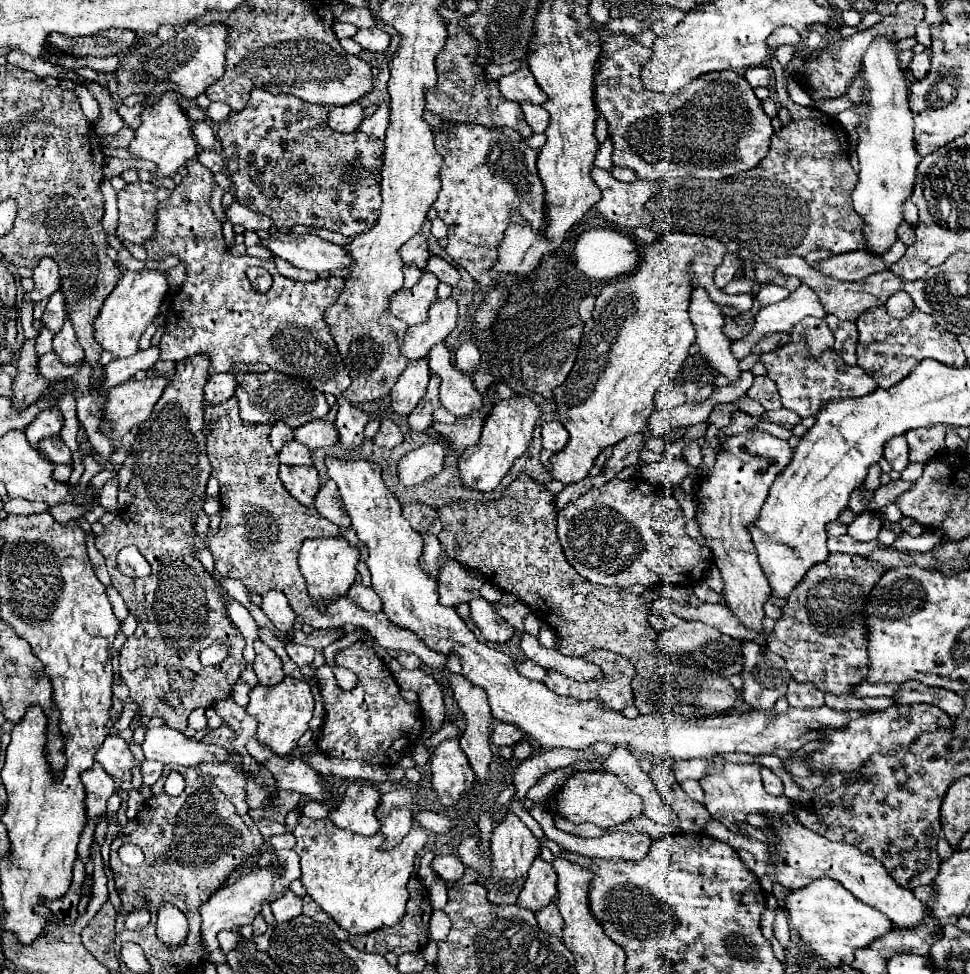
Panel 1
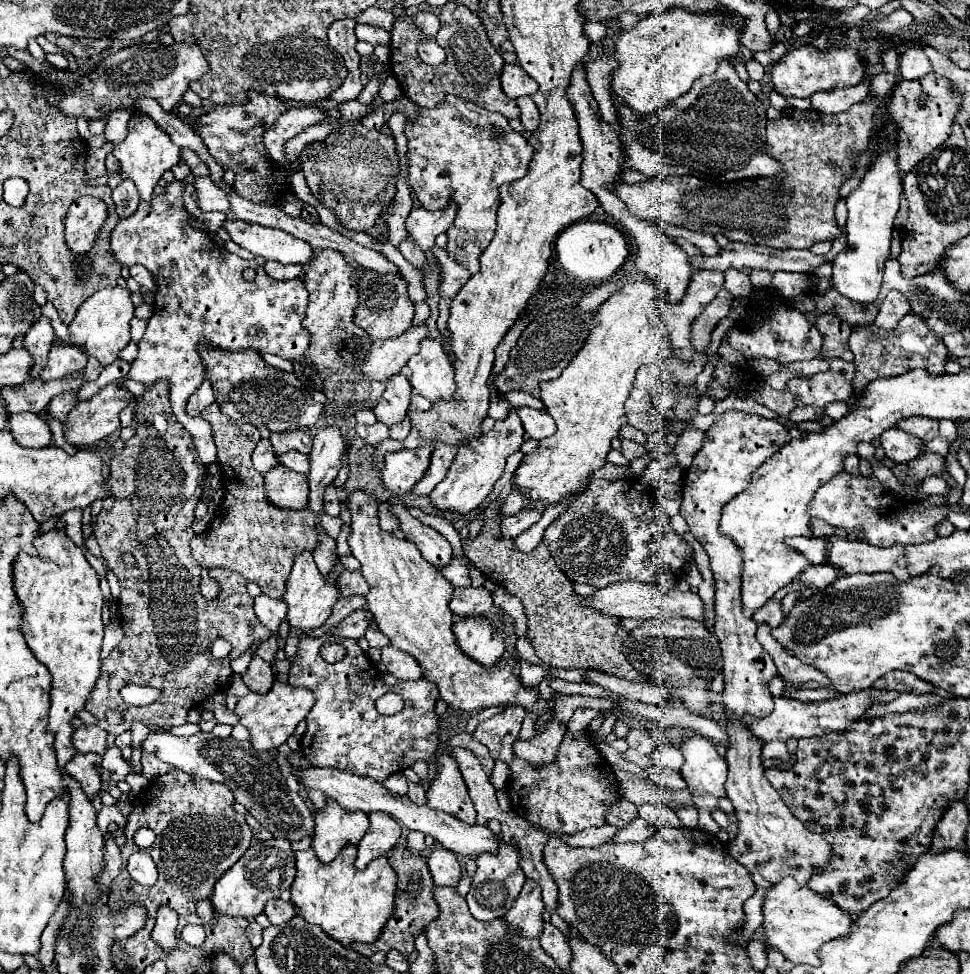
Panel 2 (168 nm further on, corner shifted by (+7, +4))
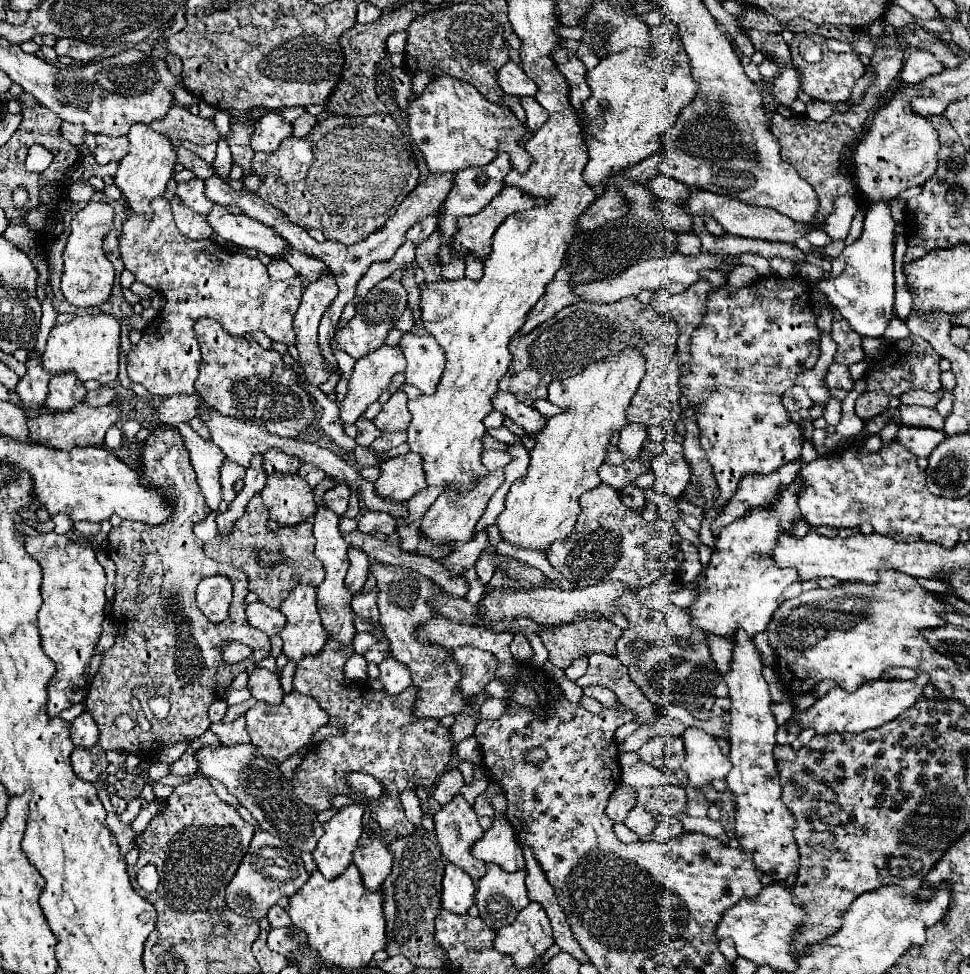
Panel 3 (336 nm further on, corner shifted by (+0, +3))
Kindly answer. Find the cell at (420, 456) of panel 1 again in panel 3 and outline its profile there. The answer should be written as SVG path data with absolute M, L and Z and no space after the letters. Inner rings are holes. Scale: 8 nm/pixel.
M415 453L393 457L381 463L381 475L375 481L375 493L389 501L405 503L415 493L425 489L425 473L421 459Z

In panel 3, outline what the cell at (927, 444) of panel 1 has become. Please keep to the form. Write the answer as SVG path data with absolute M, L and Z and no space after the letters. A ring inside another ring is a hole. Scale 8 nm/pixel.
M901 405L899 407L901 423L909 427L931 427L931 429L943 429L943 417L937 413L935 407L923 407L923 405Z

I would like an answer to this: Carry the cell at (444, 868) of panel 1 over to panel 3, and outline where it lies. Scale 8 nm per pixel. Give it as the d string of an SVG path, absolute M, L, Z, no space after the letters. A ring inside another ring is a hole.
M447 863L443 875L441 909L455 915L465 915L473 905L473 895L475 895L473 879L463 869L457 869L455 865Z

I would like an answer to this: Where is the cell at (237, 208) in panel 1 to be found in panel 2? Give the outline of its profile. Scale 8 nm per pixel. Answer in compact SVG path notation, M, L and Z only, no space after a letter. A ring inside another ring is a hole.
M200 176L194 182L196 192L198 192L198 206L204 212L228 212L230 210L230 200L228 194L214 184L210 176Z

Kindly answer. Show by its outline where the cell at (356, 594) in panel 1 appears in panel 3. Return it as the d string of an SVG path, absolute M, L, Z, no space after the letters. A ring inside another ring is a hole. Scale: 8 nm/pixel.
M349 547L349 571L345 577L345 587L355 595L361 591L361 587L367 581L369 573L369 557L361 547Z

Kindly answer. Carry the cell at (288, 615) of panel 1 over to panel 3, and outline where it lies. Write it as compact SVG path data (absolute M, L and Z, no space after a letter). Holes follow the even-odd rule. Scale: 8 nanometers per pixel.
M259 601L255 603L249 603L245 607L245 615L247 615L247 621L251 625L255 625L257 629L261 629L263 633L267 633L269 637L273 635L279 635L283 625L285 625L285 617L279 609L271 609Z

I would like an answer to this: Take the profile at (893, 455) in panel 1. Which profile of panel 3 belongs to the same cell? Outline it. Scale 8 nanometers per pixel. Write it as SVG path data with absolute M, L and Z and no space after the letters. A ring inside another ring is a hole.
M901 427L897 433L897 441L907 447L911 453L917 457L929 457L931 451L945 439L947 435L943 429L911 429L911 427Z

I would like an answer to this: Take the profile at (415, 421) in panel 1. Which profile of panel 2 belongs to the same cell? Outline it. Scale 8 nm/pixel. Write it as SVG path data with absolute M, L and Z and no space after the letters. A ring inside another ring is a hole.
M406 416L404 422L394 424L394 426L390 428L390 438L394 438L394 440L404 440L404 438L408 436L408 432L410 432L410 420L408 420L408 416Z

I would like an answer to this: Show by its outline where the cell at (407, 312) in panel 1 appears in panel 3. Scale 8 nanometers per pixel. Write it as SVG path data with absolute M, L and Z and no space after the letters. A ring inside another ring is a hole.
M387 277L387 279L379 281L367 293L367 297L357 305L355 317L341 331L335 333L335 337L331 341L331 347L345 351L353 359L361 359L363 355L367 355L367 353L371 353L371 351L381 347L383 339L387 337L387 333L393 327L393 323L403 315L405 307L407 307L407 291L403 289L401 281L397 277Z

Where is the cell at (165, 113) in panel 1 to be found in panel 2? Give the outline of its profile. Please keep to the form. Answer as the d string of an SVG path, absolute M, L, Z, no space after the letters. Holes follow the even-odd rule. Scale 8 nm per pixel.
M136 114L134 118L130 118L126 140L114 148L114 156L120 160L122 172L130 180L134 180L134 184L140 192L140 198L148 202L152 198L152 190L158 184L158 180L162 178L162 174L180 162L180 148L170 140L170 134L160 130L160 126L150 116Z

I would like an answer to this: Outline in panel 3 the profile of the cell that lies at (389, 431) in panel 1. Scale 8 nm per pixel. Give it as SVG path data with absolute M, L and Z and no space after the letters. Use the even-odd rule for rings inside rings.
M359 417L359 419L355 421L355 425L357 425L357 437L355 437L357 445L369 447L369 445L381 435L381 431L373 425L373 421L369 421L369 419L365 419L365 417Z

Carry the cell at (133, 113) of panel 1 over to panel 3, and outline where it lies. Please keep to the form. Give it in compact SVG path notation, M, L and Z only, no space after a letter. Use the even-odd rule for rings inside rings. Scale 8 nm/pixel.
M95 135L95 149L91 155L99 165L105 165L109 161L121 161L127 153L127 137L107 137L107 135Z

